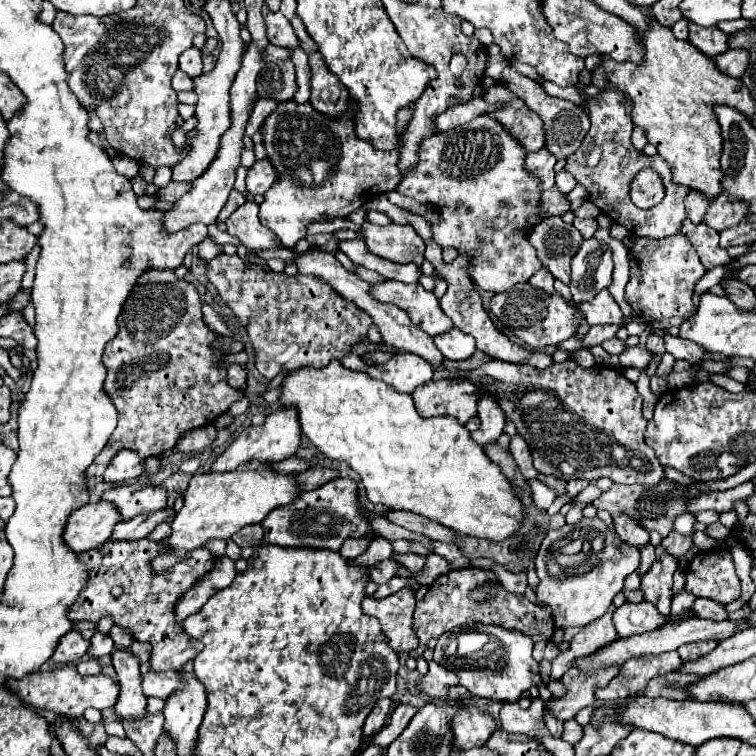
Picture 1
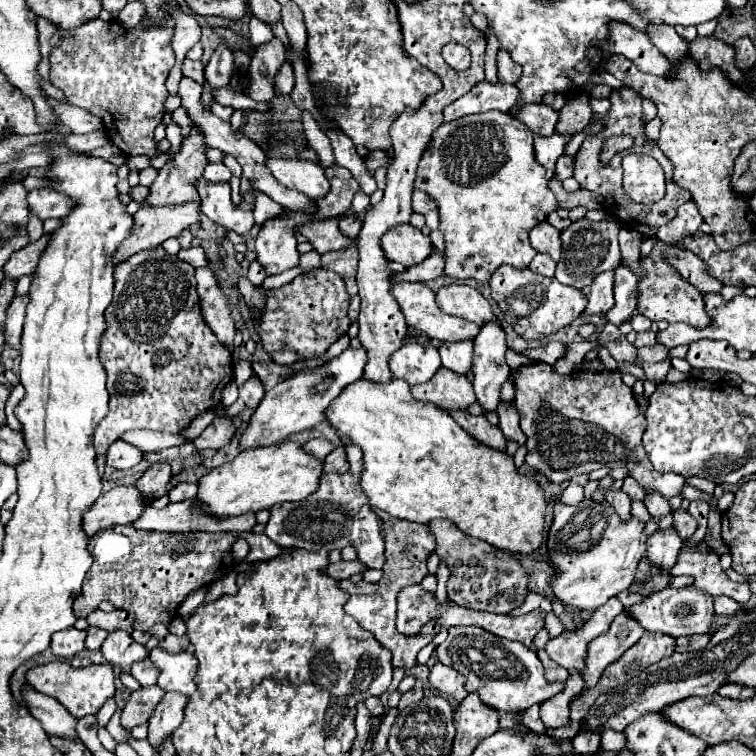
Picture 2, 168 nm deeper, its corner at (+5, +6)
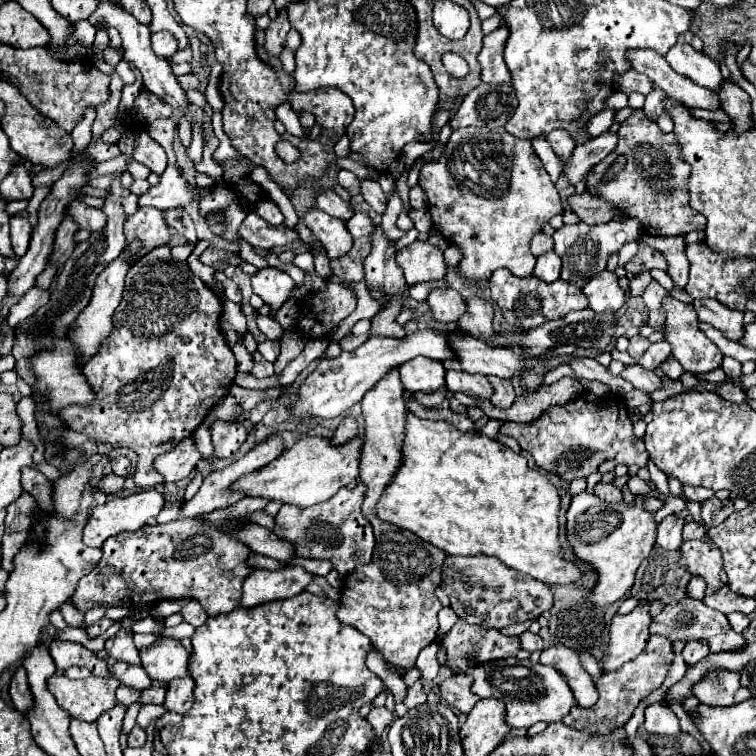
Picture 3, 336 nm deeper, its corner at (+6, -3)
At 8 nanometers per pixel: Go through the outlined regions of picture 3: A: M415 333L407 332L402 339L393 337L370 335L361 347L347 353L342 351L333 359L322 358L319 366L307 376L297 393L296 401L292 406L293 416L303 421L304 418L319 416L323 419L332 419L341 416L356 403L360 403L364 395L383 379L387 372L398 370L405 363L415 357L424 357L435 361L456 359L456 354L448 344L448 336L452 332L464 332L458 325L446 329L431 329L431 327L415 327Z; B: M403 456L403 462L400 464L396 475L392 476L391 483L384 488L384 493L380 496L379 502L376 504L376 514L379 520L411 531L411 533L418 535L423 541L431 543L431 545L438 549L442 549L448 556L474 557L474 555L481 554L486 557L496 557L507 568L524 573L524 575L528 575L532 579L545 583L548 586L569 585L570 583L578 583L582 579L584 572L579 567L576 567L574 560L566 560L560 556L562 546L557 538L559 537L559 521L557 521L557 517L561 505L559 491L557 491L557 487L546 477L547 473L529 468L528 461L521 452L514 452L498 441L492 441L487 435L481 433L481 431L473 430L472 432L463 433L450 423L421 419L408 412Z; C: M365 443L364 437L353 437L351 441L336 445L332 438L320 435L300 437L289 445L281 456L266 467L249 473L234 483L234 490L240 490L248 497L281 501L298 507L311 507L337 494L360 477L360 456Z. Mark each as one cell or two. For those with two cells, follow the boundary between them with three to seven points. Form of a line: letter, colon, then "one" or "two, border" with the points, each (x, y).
A: one
B: one
C: one

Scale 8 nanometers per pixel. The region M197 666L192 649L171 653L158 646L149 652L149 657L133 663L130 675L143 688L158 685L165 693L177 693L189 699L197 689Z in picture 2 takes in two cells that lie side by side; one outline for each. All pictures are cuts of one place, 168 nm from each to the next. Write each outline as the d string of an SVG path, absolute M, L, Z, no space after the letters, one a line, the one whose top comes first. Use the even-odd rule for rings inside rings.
M158 646L149 652L149 658L160 668L157 685L165 693L181 694L188 699L193 696L197 689L195 677L198 662L192 649L171 653Z
M144 658L144 660L139 660L133 663L130 675L143 686L143 688L149 688L151 686L157 685L157 680L160 677L160 668L155 666L150 658Z

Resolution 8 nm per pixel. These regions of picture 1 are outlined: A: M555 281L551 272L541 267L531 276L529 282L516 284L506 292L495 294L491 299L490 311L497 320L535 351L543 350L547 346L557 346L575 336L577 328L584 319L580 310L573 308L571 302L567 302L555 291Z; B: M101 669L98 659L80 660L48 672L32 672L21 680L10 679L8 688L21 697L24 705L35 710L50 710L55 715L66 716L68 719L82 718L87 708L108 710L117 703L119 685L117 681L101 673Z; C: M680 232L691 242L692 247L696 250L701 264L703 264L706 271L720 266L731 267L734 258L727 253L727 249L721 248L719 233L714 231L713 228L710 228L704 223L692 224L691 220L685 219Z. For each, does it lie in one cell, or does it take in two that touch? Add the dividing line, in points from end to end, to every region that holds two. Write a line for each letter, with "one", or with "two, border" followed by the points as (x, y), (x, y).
A: two, border (528, 283), (548, 292), (554, 291)
B: two, border (75, 664), (76, 669), (83, 675), (100, 673)
C: one

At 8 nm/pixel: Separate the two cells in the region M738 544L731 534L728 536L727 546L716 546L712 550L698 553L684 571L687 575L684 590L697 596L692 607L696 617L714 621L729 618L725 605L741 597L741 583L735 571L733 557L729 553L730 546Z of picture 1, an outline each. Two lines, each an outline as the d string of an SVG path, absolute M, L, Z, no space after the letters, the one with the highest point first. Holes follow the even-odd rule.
M731 534L727 546L716 546L712 550L698 553L684 571L687 575L684 590L723 605L741 597L741 583L729 553L730 546L738 544Z
M697 597L693 603L692 610L698 618L714 621L722 621L729 618L725 605L715 600L709 600L709 598Z

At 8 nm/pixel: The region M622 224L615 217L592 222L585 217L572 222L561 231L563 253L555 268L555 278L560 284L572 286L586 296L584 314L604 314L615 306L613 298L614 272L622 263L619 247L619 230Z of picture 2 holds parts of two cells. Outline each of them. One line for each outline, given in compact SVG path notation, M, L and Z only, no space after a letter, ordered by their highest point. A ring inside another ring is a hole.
M585 217L572 222L561 231L563 253L555 268L555 278L560 284L582 290L592 283L596 275L613 271L622 263L619 247L619 230L622 224L615 217L606 217L600 222L592 222Z
M604 271L602 274L596 275L592 283L581 290L587 299L584 314L592 316L592 314L604 314L611 310L615 306L613 285L613 271Z

